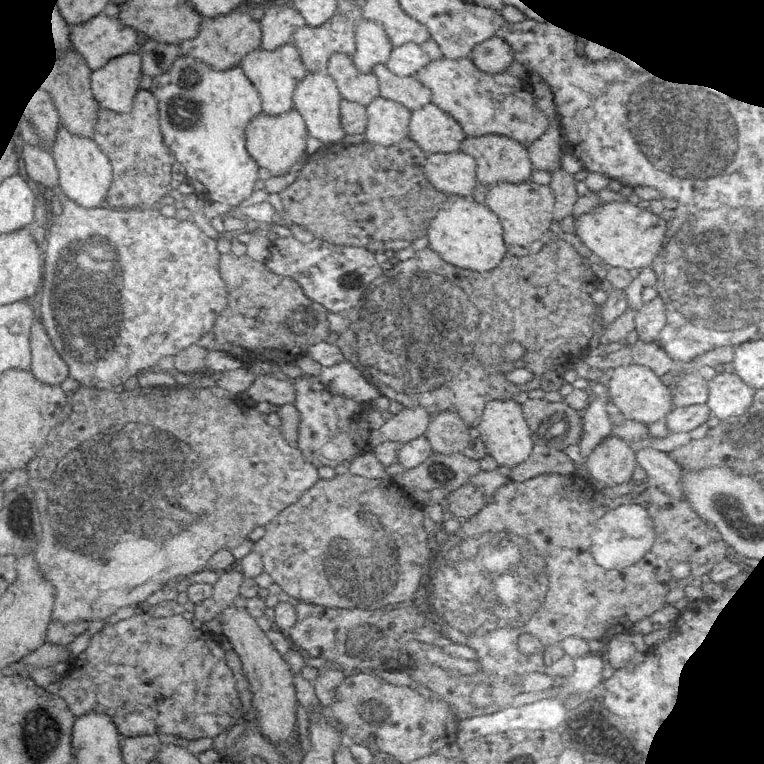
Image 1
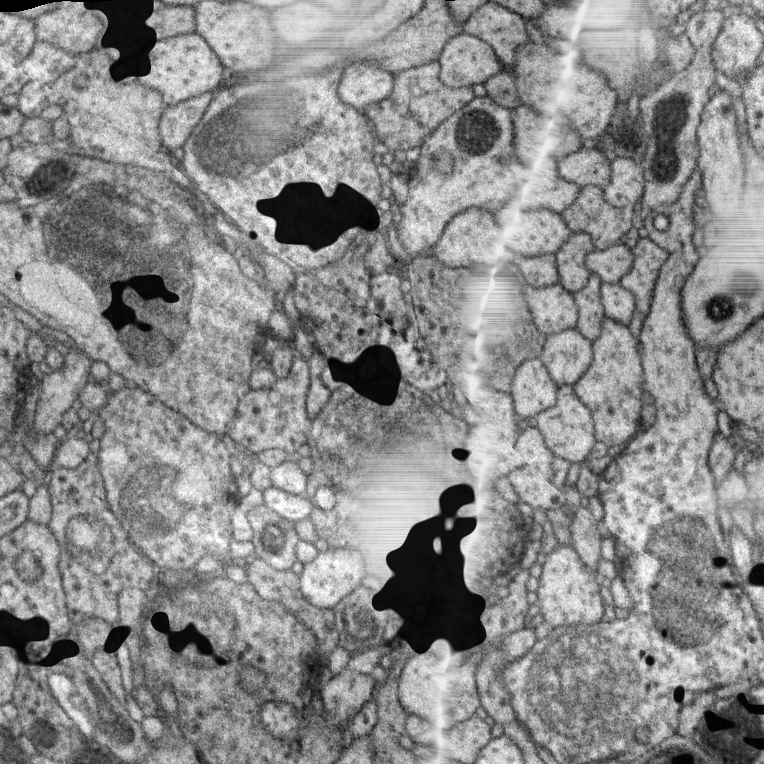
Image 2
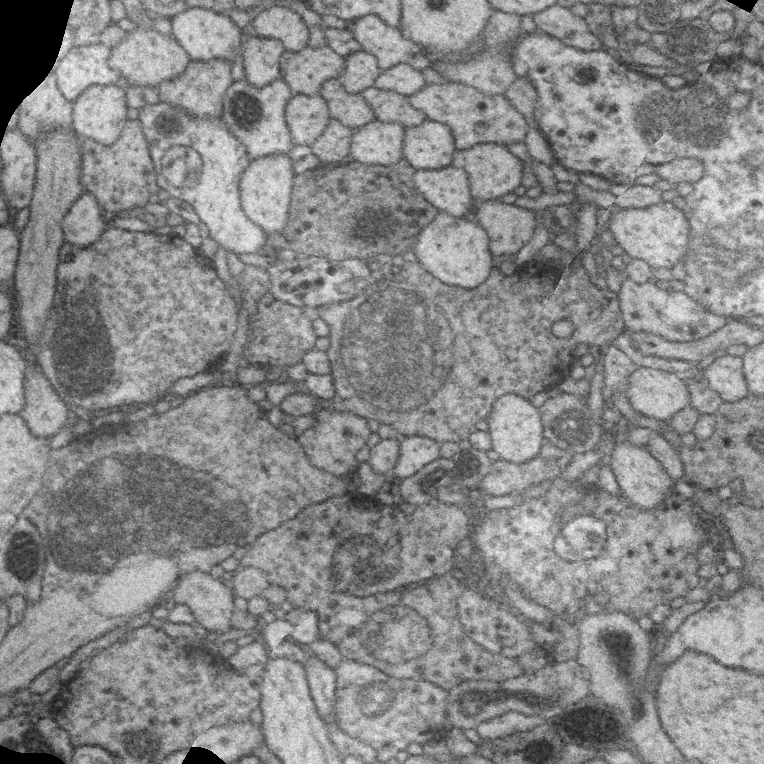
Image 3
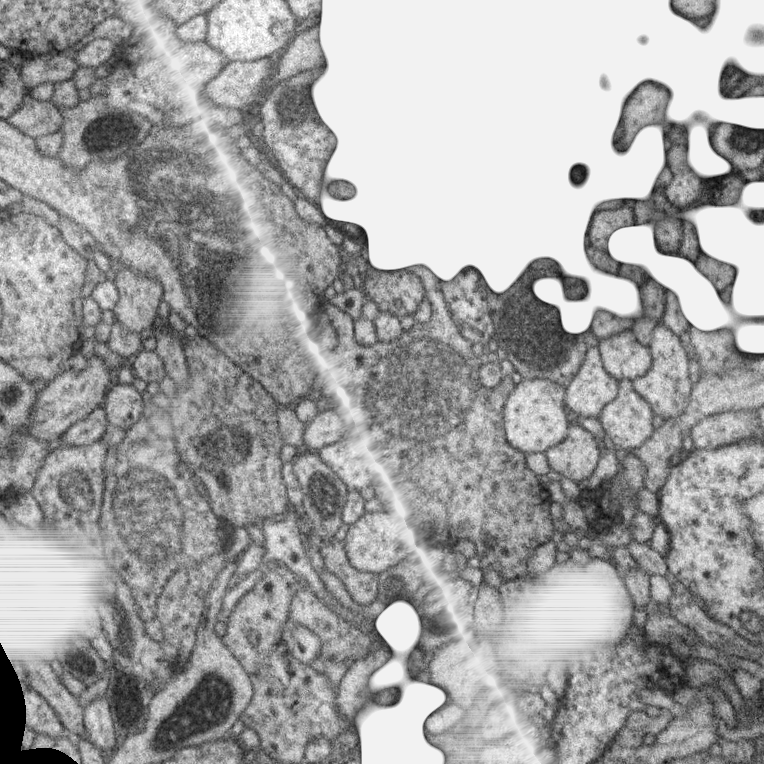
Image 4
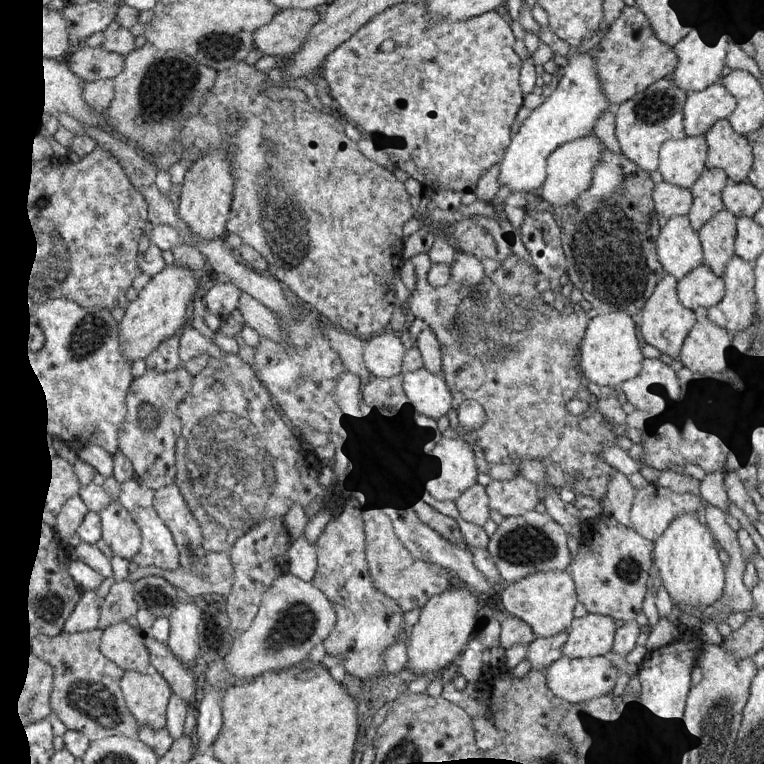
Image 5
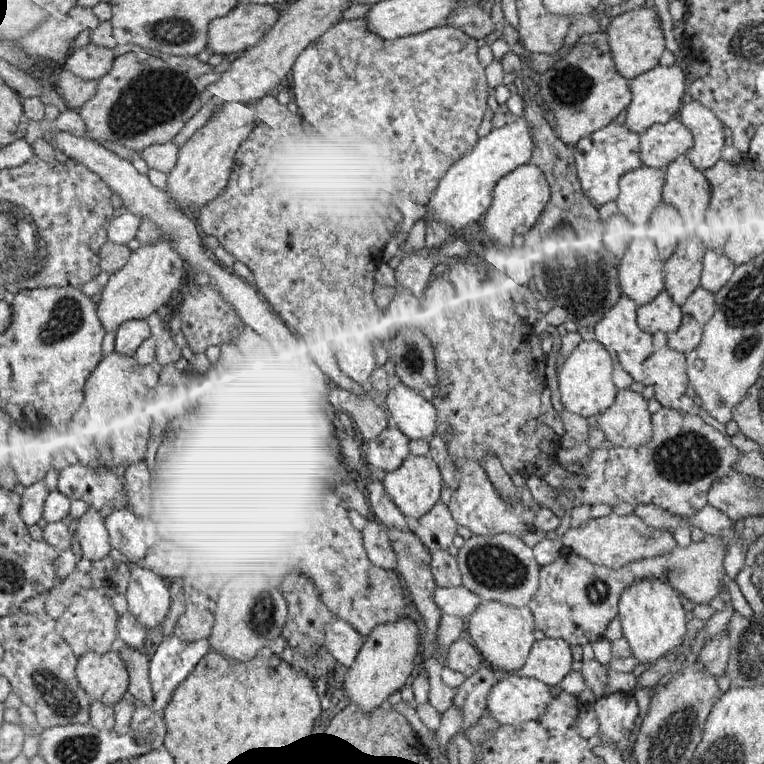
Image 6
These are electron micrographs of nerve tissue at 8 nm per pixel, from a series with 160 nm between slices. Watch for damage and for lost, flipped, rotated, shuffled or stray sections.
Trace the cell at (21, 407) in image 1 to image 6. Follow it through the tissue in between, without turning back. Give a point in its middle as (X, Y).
(164, 10)

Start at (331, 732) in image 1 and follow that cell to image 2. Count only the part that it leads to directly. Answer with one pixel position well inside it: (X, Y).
(10, 512)

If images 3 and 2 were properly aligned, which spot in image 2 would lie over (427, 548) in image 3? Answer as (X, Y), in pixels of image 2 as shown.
(185, 545)

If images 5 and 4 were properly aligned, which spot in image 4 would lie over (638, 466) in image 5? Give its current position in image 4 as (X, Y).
(554, 535)

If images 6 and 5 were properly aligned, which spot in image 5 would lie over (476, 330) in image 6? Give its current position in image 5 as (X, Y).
(492, 313)

